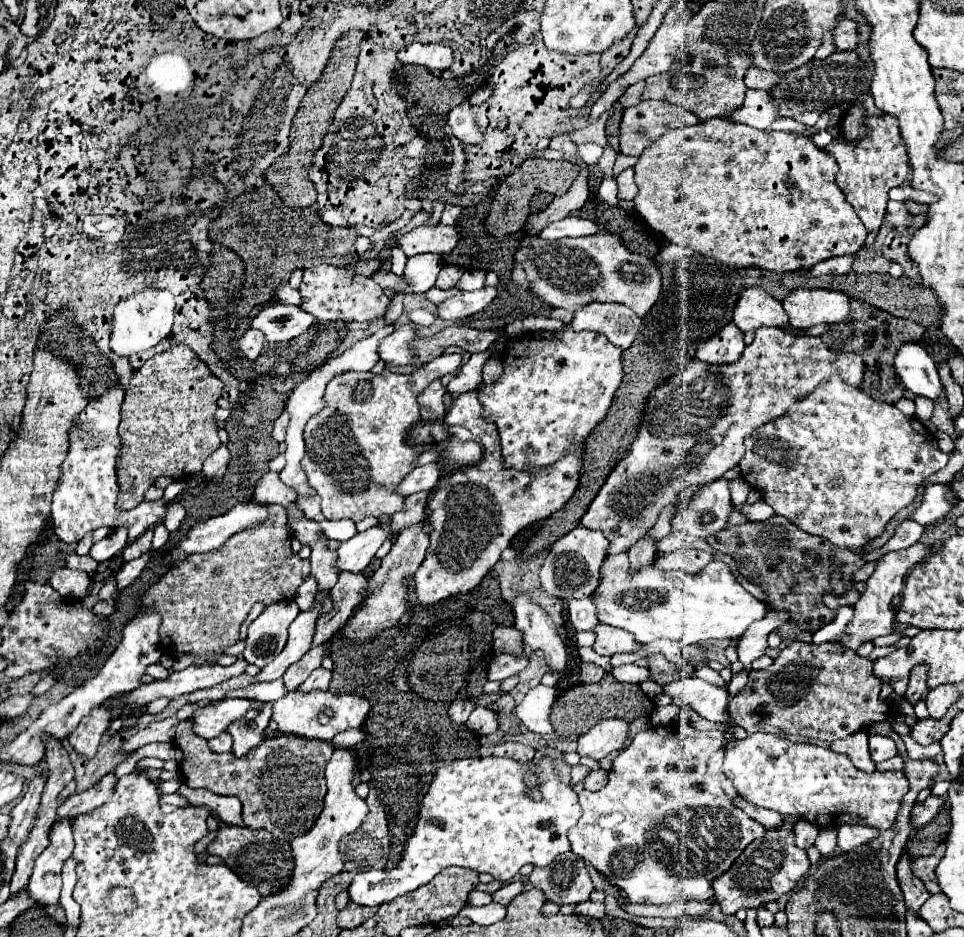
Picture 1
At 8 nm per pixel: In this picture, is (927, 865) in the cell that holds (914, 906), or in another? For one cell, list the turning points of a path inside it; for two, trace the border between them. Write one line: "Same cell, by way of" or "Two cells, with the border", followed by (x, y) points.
Two cells, with the border (911, 860), (912, 873), (918, 879), (920, 879), (922, 883), (924, 883), (926, 889), (931, 894)

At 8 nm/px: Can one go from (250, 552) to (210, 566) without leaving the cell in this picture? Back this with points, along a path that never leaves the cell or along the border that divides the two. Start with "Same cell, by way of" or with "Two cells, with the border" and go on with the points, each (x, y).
Same cell, by way of (230, 558)

